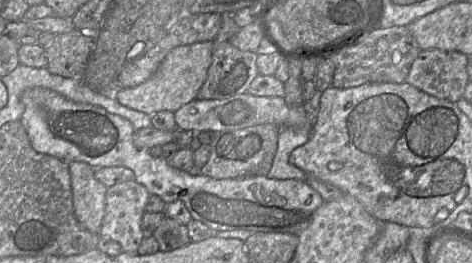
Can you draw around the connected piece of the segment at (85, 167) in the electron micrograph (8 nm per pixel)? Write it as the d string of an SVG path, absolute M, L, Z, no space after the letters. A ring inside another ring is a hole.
M82 161L67 162L71 176L74 214L90 232L99 233L105 215L107 187L94 176L94 168Z

